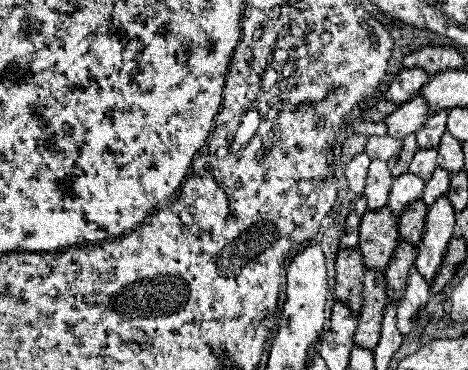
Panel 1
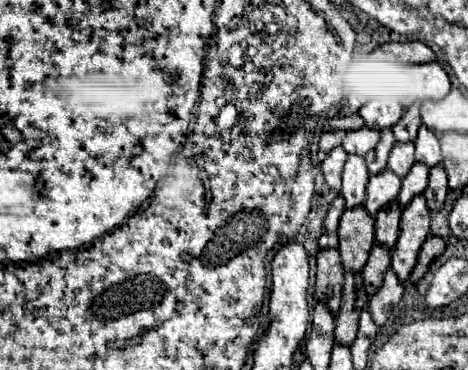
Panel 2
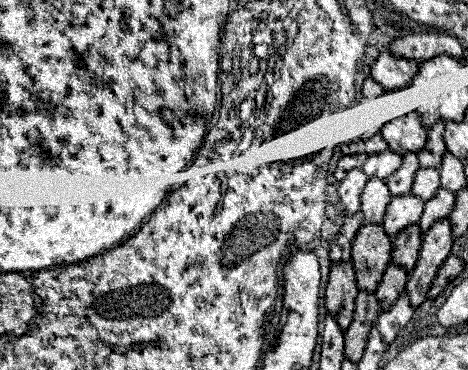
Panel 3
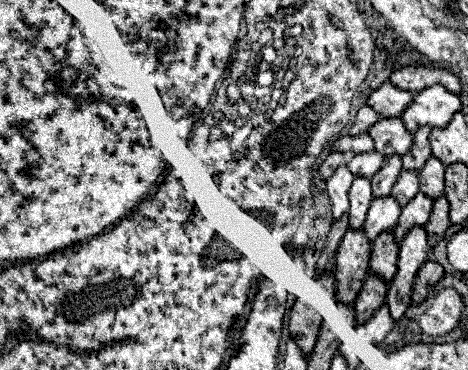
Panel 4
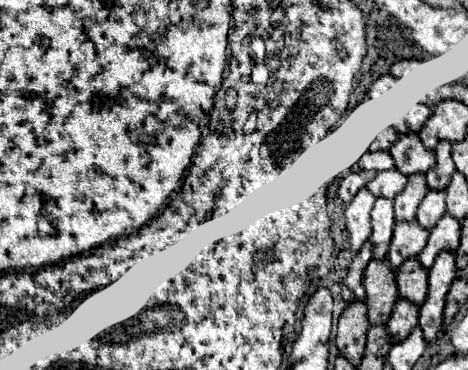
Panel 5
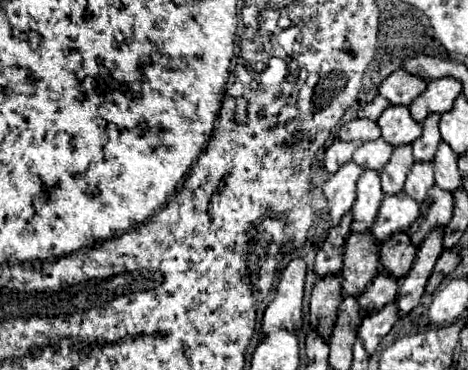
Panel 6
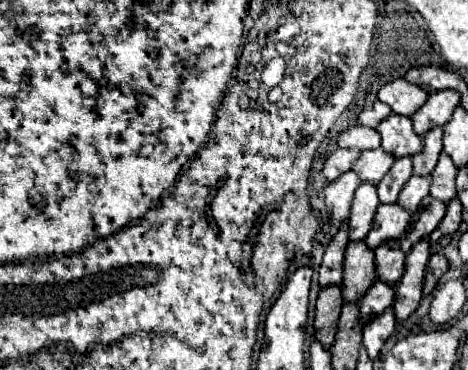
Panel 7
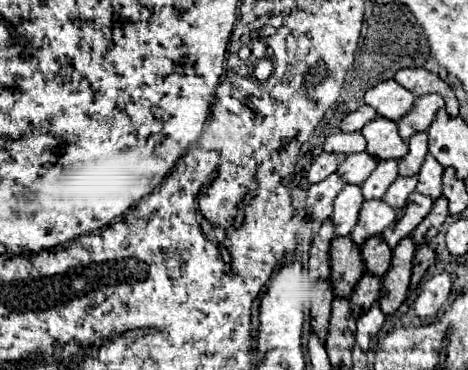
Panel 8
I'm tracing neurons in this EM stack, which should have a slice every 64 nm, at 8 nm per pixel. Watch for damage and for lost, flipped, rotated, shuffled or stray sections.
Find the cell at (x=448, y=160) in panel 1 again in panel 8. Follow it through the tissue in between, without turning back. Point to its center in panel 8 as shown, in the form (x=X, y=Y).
(x=430, y=175)

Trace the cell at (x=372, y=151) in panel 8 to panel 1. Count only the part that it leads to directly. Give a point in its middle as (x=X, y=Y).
(x=409, y=119)

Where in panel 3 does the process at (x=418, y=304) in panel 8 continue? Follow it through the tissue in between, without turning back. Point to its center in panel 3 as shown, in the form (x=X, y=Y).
(x=463, y=302)

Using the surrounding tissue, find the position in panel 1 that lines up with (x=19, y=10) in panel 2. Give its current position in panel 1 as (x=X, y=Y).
(x=60, y=12)

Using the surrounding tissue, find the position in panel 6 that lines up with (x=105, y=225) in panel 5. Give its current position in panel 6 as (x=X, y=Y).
(x=110, y=218)

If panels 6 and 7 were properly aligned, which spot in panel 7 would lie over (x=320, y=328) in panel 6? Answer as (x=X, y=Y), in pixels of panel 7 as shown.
(x=326, y=328)

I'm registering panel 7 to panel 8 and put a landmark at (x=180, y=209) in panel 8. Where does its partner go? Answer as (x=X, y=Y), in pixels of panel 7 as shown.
(x=194, y=213)

